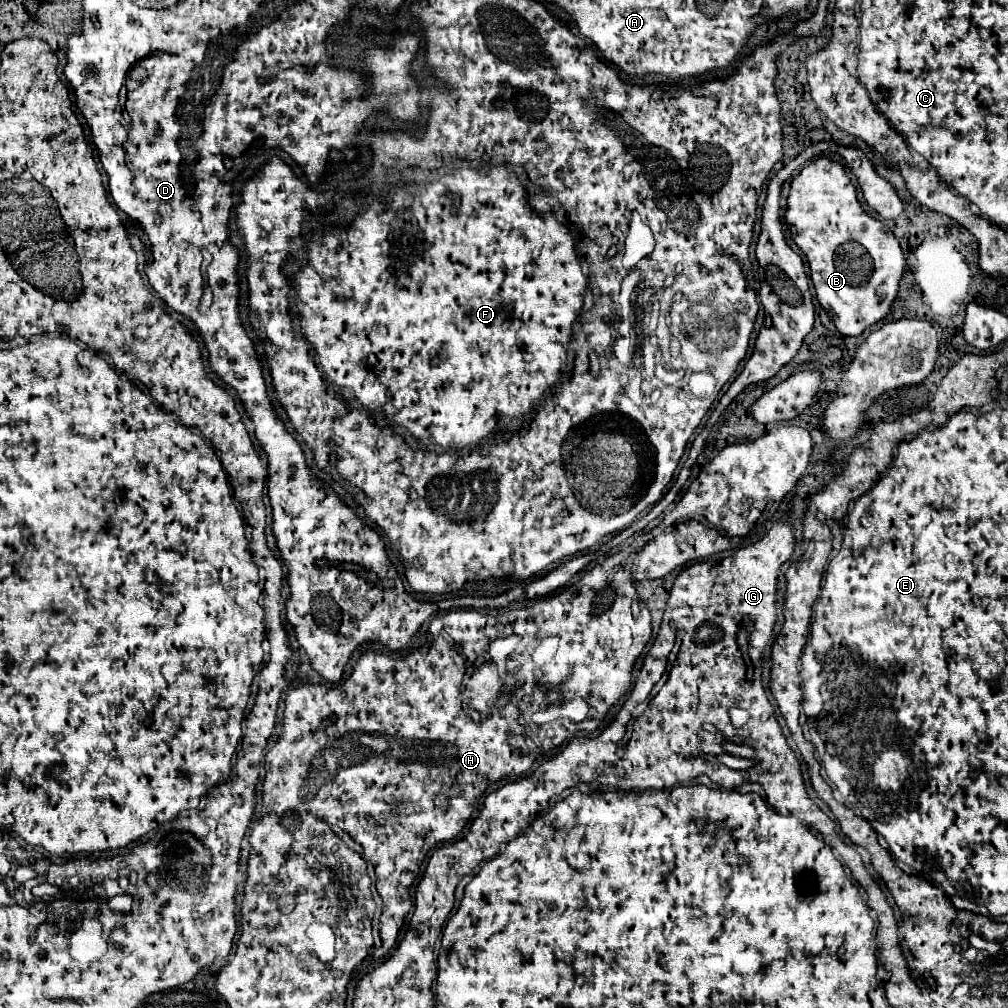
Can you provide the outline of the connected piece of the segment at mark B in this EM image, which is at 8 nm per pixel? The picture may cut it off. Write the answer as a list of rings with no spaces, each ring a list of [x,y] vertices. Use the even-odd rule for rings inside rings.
[[[819,157],[793,175],[791,191],[787,197],[785,221],[789,223],[793,241],[809,261],[817,299],[821,307],[827,311],[827,315],[833,319],[839,333],[857,337],[865,329],[873,327],[889,315],[891,305],[897,297],[899,281],[907,269],[905,255],[891,229],[883,221],[877,221],[863,211],[857,199],[857,189],[847,177],[845,165],[841,161]]]

